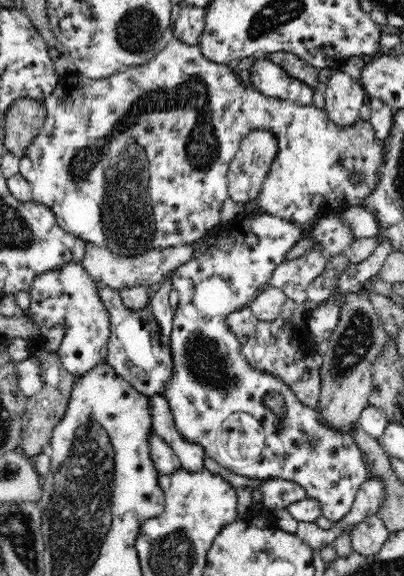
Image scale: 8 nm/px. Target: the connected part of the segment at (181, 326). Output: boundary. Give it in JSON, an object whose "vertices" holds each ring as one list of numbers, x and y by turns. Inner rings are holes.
{"vertices":[[260,212,242,214,232,222,220,223,215,233,220,235,217,246,207,240,198,241,200,252,195,252,195,258,170,274,180,300,175,308,168,342,174,361,174,374,165,386,163,397,168,401,174,428,184,440,202,446,210,458,234,474,261,481,283,478,297,482,304,488,308,498,318,500,324,518,338,522,351,512,356,493,370,477,363,452,351,433,328,427,328,421,322,418,320,412,300,402,282,379,253,368,242,355,238,337,226,325,228,314,247,307,257,298,260,290,268,286,274,270,284,263,288,250,306,238,306,232,304,228,278,216],[272,391,284,397,284,418,278,418,264,406,263,398]]}

